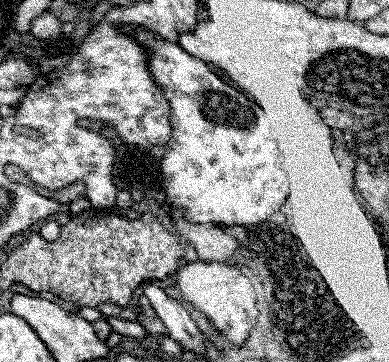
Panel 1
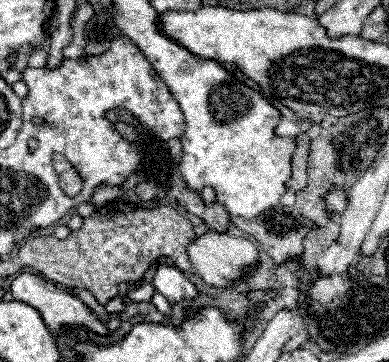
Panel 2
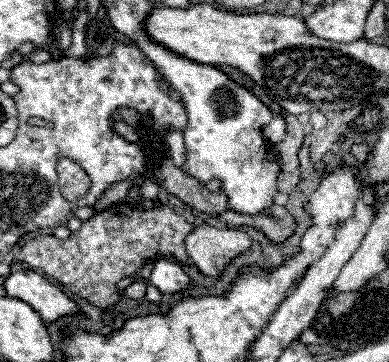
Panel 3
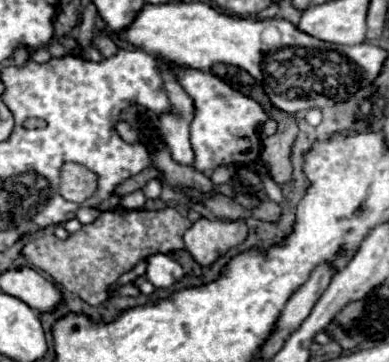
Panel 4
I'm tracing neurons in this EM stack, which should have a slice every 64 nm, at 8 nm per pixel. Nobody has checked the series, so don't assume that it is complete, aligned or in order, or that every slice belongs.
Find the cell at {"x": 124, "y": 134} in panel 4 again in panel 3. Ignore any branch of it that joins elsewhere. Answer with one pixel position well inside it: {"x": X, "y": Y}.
{"x": 124, "y": 129}

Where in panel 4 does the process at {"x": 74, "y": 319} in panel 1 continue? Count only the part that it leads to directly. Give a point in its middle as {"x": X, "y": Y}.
{"x": 26, "y": 284}

